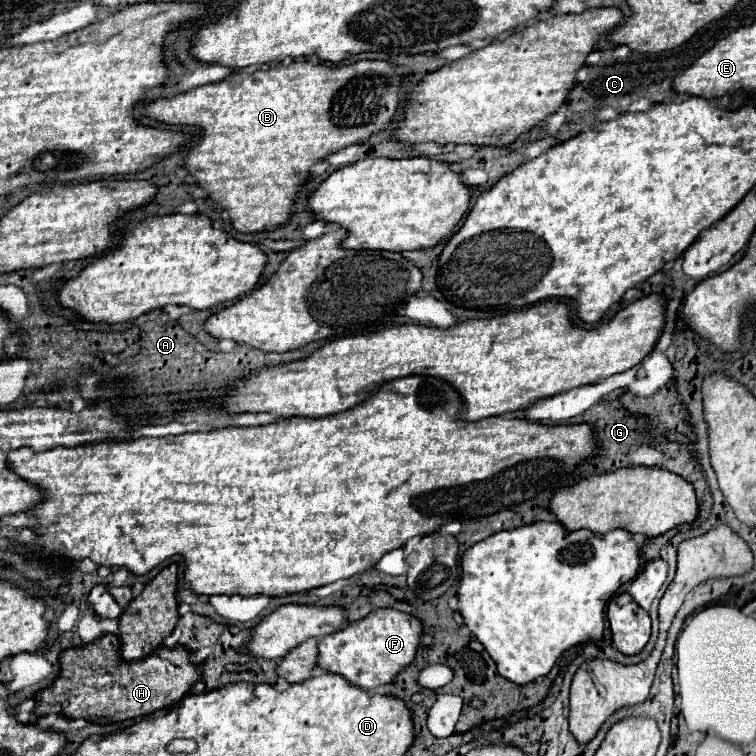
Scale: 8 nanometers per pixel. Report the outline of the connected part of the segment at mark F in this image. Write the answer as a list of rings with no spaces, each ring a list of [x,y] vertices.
[[[393,608],[373,610],[365,618],[347,624],[331,636],[325,636],[319,642],[317,666],[327,672],[345,676],[351,684],[361,686],[363,690],[373,690],[381,684],[391,682],[393,676],[397,676],[405,666],[413,662],[421,634],[423,624],[417,616]]]

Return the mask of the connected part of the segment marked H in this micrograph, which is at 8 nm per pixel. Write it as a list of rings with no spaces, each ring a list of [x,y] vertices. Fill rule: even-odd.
[[[105,634],[97,642],[83,644],[79,648],[69,648],[61,654],[61,658],[59,658],[61,674],[49,688],[45,688],[37,694],[41,704],[37,706],[35,716],[61,712],[63,716],[85,718],[85,720],[91,720],[95,724],[113,724],[113,722],[123,722],[123,720],[139,718],[139,716],[145,716],[145,714],[153,714],[157,710],[163,710],[167,706],[181,702],[189,694],[189,688],[193,684],[197,684],[197,680],[201,680],[201,664],[191,662],[191,656],[193,656],[193,652],[185,652],[185,648],[177,648],[177,644],[175,644],[173,648],[159,646],[159,648],[153,650],[151,656],[147,656],[143,660],[127,662],[127,660],[121,658],[119,636],[117,634]]]

